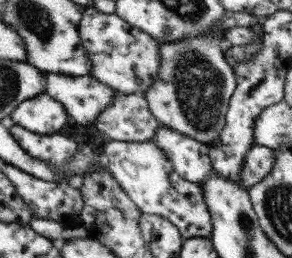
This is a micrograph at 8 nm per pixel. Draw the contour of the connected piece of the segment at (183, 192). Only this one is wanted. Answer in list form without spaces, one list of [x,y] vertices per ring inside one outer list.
[[[111,140],[105,145],[104,155],[108,158],[107,170],[141,212],[169,219],[178,227],[183,240],[211,237],[212,220],[204,202],[202,187],[194,183],[192,189],[190,182],[174,170],[172,162],[156,142]]]

